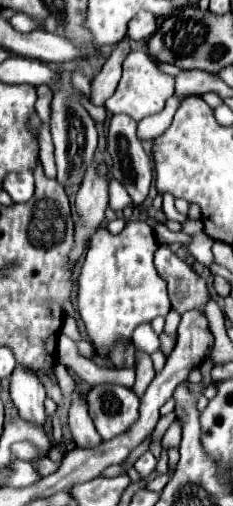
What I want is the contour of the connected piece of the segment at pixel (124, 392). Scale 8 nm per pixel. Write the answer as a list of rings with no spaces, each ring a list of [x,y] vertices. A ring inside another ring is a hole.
[[[97,384],[87,394],[89,416],[103,440],[125,432],[139,416],[139,398],[121,384]]]

